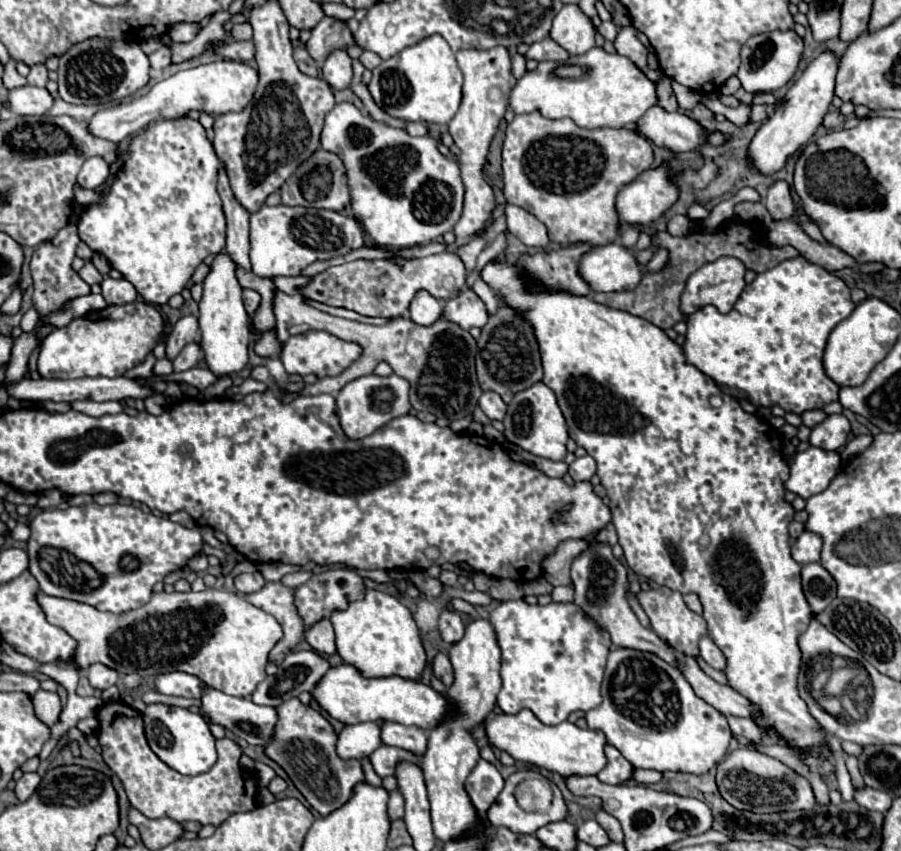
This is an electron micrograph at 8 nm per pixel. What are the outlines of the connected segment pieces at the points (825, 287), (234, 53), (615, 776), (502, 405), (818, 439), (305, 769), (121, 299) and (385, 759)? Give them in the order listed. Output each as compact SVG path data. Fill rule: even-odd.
M798 256L780 262L768 272L758 274L756 280L744 288L728 314L720 314L714 306L696 310L686 320L688 330L684 354L686 360L700 372L714 378L714 382L718 382L726 394L734 398L748 398L758 406L780 404L786 412L802 414L804 410L822 408L824 404L838 400L838 386L826 376L822 354L830 330L836 328L840 320L848 318L854 308L856 306L850 300L850 288L846 288L840 278Z
M212 42L208 44L208 48L214 48L214 54L226 56L230 60L242 60L242 62L254 60L254 54L256 54L254 42L230 42L226 46L216 46L216 42Z
M606 746L608 766L598 774L598 780L604 784L624 784L632 778L632 764L618 752L616 746Z
M484 392L480 398L480 406L482 406L482 412L490 420L504 420L506 410L508 410L506 402L496 392Z
M828 414L824 422L812 428L810 444L824 450L840 450L850 434L850 422L844 414Z
M292 698L276 710L278 734L274 734L274 742L266 746L266 756L270 756L288 772L300 794L320 816L328 816L344 806L352 798L354 788L364 782L362 764L360 760L342 760L336 756L336 734L328 720L314 708L300 704L298 698Z
M106 276L100 286L102 286L102 296L104 296L106 304L130 304L138 296L136 288L124 278L114 280L114 278Z
M380 746L378 750L374 750L370 754L370 764L374 768L374 772L380 776L380 778L386 778L390 774L394 774L394 766L396 762L400 760L408 760L408 762L420 762L418 756L402 750L402 748L394 748L394 746Z

